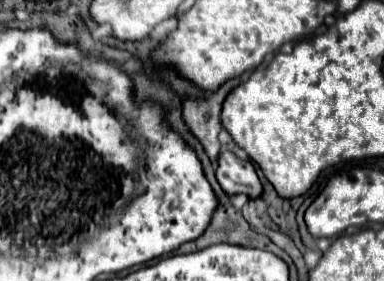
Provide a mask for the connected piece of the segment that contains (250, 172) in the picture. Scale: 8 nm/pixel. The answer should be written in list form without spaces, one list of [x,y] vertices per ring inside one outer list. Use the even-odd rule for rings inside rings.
[[[223,151],[217,159],[215,177],[227,195],[247,193],[261,195],[261,183],[251,161],[239,159],[231,151]]]

